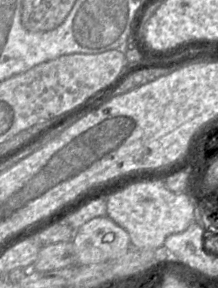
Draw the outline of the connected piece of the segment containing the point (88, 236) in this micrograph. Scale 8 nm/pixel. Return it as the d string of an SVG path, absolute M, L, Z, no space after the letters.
M100 216L83 224L71 240L75 251L74 265L90 265L114 260L131 247L128 232L108 216Z

